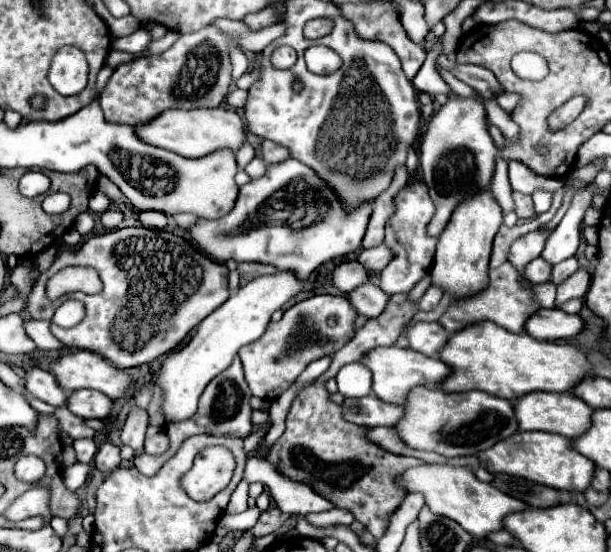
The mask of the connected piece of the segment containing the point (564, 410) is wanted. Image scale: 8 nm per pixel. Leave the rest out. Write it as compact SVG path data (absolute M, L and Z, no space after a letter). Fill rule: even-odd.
M534 391L514 399L512 405L514 405L516 421L518 421L518 431L548 431L548 433L558 433L568 439L574 439L574 435L580 435L582 431L586 431L586 427L590 427L592 409L582 399L574 397L572 393Z

